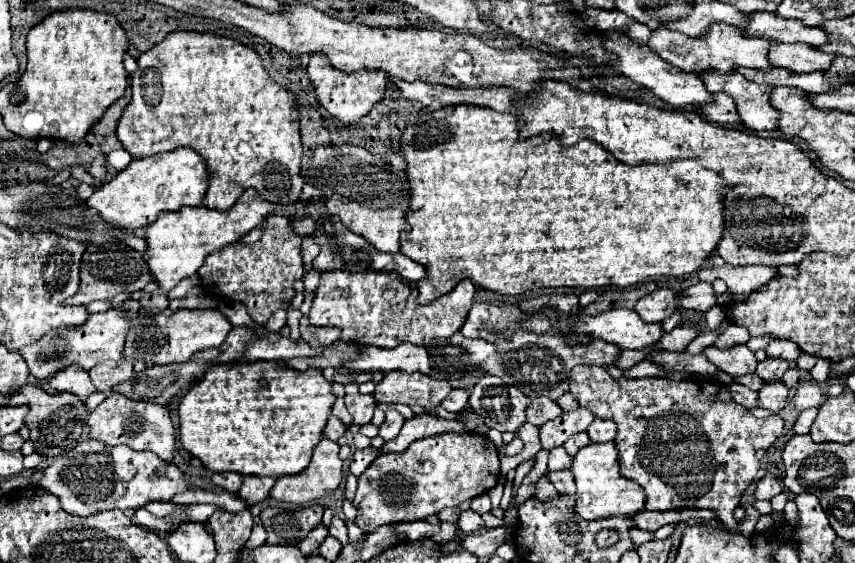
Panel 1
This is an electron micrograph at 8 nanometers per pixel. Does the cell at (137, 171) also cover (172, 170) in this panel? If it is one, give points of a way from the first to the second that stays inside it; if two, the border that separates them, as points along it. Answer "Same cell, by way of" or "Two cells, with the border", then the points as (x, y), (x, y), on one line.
Same cell, by way of (151, 173), (169, 180)

